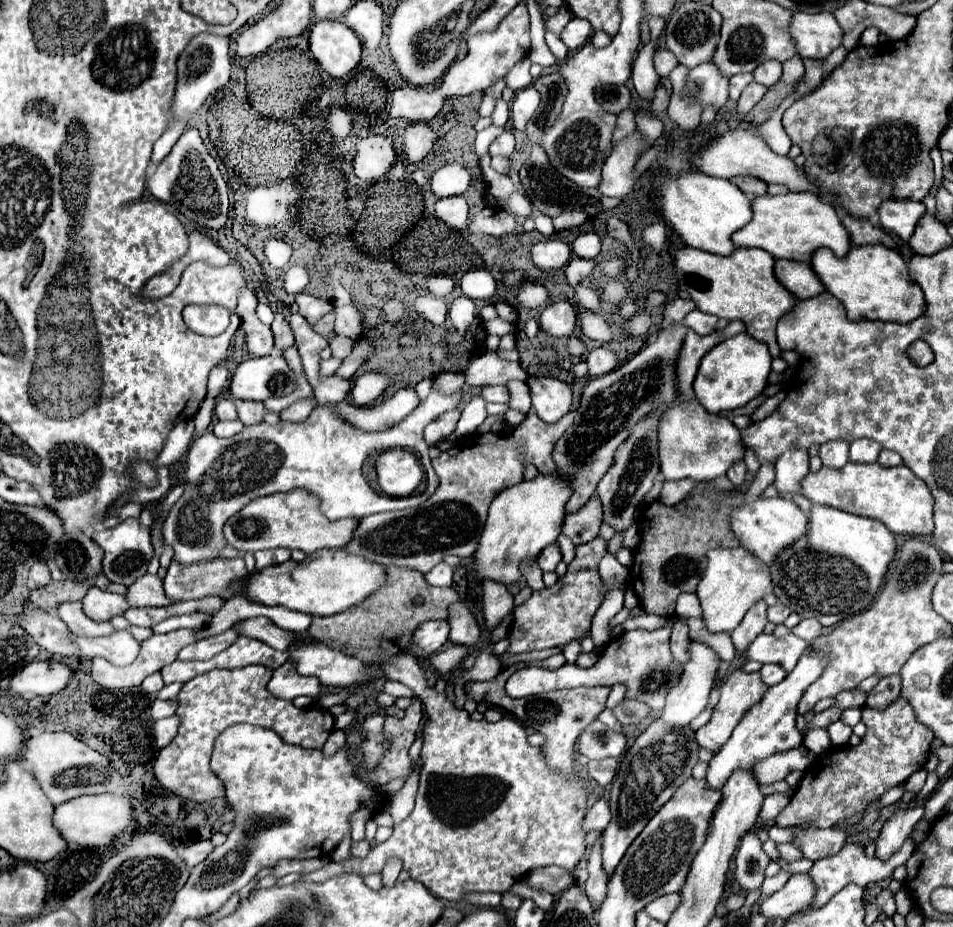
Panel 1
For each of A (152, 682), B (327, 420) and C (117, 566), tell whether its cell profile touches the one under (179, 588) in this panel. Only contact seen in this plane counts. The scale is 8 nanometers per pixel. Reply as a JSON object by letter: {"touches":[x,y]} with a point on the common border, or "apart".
{"A":"apart","B":{"touches":[194,561]},"C":"apart"}

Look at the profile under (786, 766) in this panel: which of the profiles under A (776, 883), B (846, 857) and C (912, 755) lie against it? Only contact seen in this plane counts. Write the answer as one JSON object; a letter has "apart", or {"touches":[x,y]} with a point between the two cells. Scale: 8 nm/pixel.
{"A":"apart","B":"apart","C":{"touches":[810,763]}}

